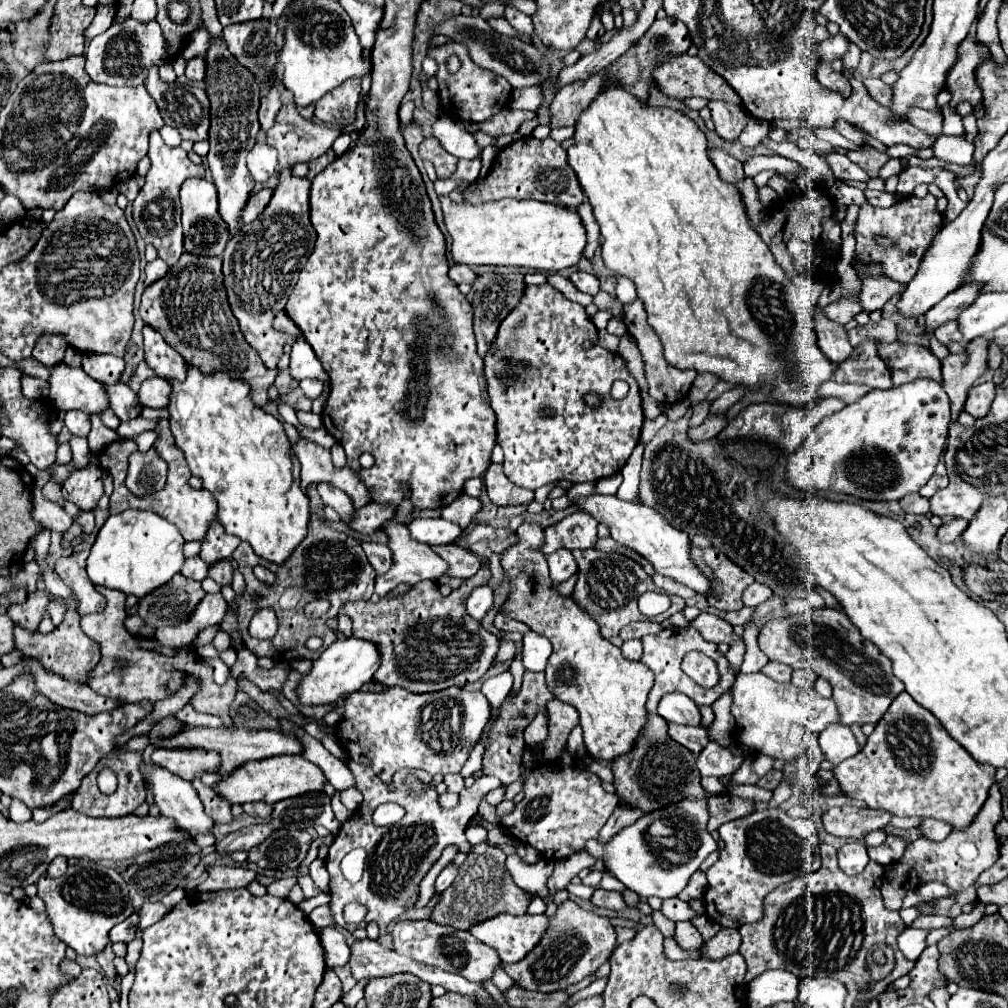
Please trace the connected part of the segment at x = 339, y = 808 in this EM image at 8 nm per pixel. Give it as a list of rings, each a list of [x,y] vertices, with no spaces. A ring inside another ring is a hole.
[[[336,792],[336,796],[332,798],[332,808],[334,808],[334,814],[336,814],[336,818],[338,818],[340,822],[346,822],[346,818],[352,816],[352,812],[340,802],[340,794],[338,794],[338,792]]]

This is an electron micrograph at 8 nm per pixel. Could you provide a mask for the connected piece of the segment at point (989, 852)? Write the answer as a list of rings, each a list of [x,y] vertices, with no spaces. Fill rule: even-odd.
[[[998,784],[990,788],[988,800],[982,806],[982,812],[976,814],[974,822],[966,826],[966,830],[952,830],[950,836],[942,842],[932,842],[928,838],[918,838],[912,842],[904,856],[894,862],[892,866],[886,866],[886,878],[882,884],[882,898],[884,906],[888,910],[900,910],[902,908],[902,898],[906,896],[908,890],[918,888],[920,884],[928,880],[940,880],[942,884],[950,886],[956,892],[966,890],[970,884],[976,882],[976,878],[988,870],[996,860],[998,860],[998,842],[994,834],[994,826],[1002,818],[1002,808],[1000,808],[1000,790]]]

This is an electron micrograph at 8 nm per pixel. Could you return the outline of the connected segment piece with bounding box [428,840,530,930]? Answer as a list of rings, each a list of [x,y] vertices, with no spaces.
[[[484,840],[472,846],[466,862],[458,868],[456,880],[440,896],[440,902],[434,906],[428,920],[436,924],[448,924],[458,930],[470,930],[470,926],[484,922],[486,918],[494,918],[494,914],[524,914],[528,904],[528,894],[514,884],[510,872],[506,870],[506,854],[498,846],[490,846]]]

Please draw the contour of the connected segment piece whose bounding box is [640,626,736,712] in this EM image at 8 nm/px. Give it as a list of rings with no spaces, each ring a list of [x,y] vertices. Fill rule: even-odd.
[[[670,626],[670,628],[666,628],[666,630],[662,630],[660,634],[644,636],[644,638],[642,638],[642,644],[644,644],[644,654],[642,654],[640,662],[646,664],[646,666],[654,672],[654,676],[656,676],[656,682],[654,682],[654,686],[652,686],[652,690],[650,690],[648,704],[646,704],[648,712],[656,712],[656,706],[658,706],[658,702],[660,702],[660,696],[664,696],[664,694],[668,694],[668,692],[682,692],[682,694],[686,694],[688,698],[692,698],[692,700],[696,702],[696,706],[712,706],[726,690],[732,688],[732,684],[734,684],[734,680],[736,680],[736,670],[730,668],[726,656],[718,652],[718,646],[716,646],[714,642],[704,640],[702,634],[700,634],[694,626],[686,626],[686,628]],[[690,650],[700,650],[700,652],[704,652],[704,654],[708,654],[710,658],[716,660],[718,670],[720,670],[720,676],[722,676],[722,680],[720,680],[718,686],[714,686],[714,688],[702,688],[702,686],[698,686],[694,680],[690,680],[690,678],[682,672],[680,662],[682,662],[684,654],[690,652]]]

